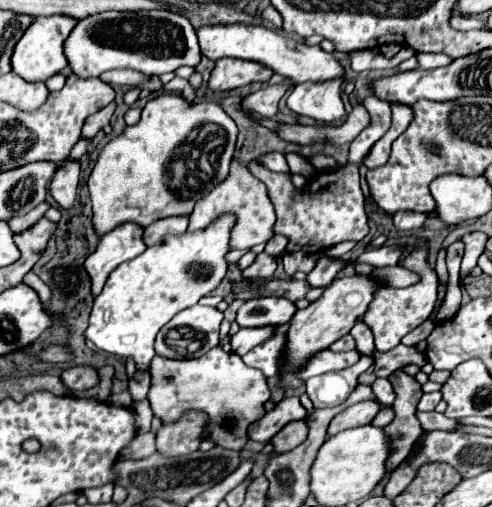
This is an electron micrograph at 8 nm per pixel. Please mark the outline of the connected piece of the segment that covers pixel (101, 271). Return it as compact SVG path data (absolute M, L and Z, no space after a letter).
M123 223L117 229L99 237L97 249L85 259L83 267L91 277L93 297L97 297L109 277L109 273L121 263L135 259L145 251L143 229L135 223Z

